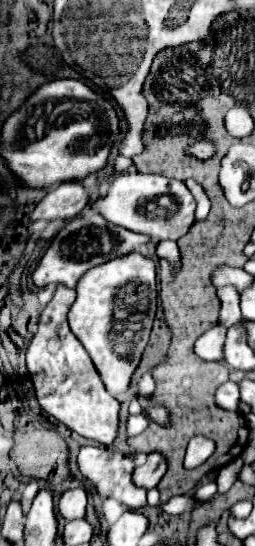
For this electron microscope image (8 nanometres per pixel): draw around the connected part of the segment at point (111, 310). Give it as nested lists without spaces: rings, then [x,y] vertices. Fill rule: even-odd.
[[[137,252],[91,268],[77,284],[77,300],[69,310],[69,326],[89,352],[109,394],[129,388],[131,376],[149,344],[157,310],[155,262]]]

